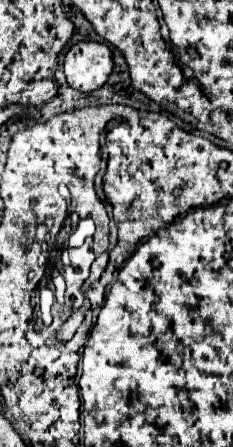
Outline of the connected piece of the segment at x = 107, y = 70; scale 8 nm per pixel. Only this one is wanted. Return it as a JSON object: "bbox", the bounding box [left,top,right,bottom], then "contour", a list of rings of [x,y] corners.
{"bbox":[65,42,113,92],"contour":[[[77,42],[65,54],[67,84],[81,92],[91,92],[105,84],[111,74],[113,60],[107,44],[101,42]]]}

